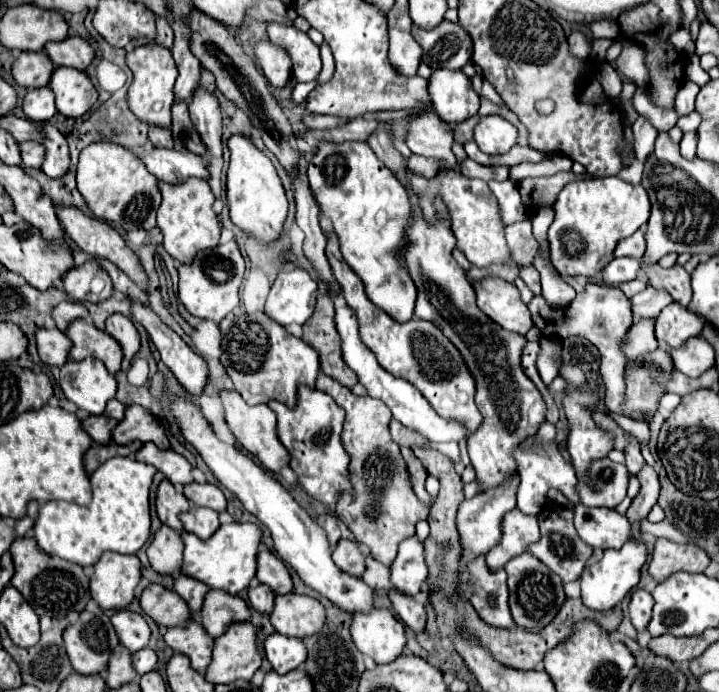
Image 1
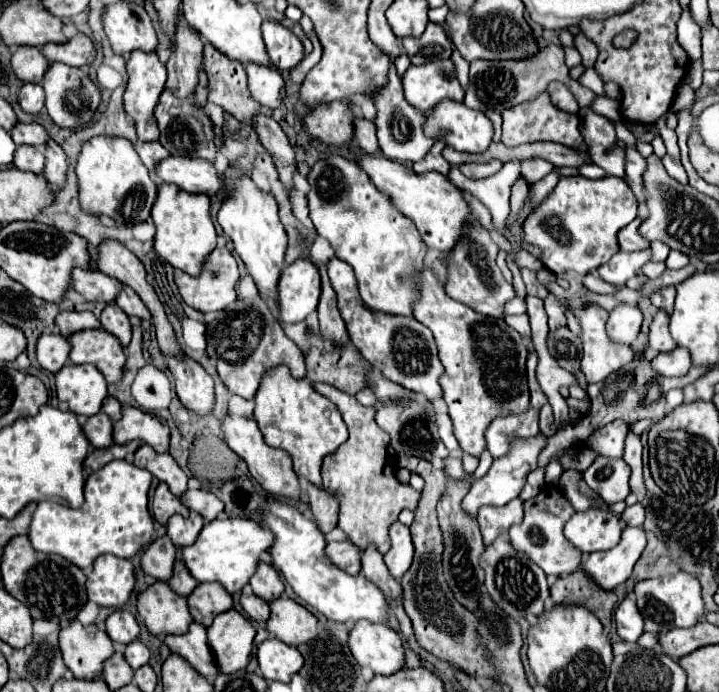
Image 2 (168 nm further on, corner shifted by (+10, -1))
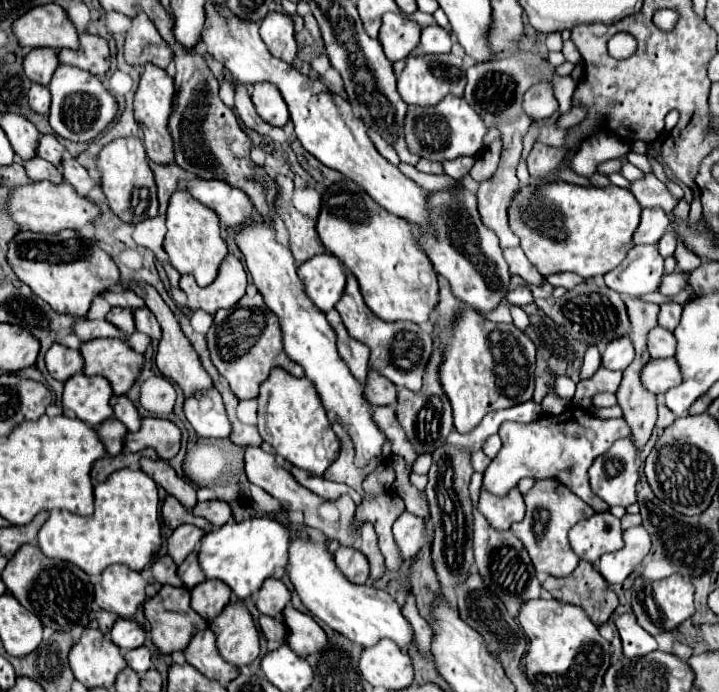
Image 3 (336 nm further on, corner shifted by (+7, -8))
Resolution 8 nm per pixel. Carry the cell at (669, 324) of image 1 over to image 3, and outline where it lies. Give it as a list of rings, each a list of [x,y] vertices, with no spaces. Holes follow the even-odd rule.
[[[657,326],[655,330],[651,330],[647,346],[649,346],[651,358],[671,358],[671,356],[675,356],[677,340],[675,340],[671,330],[667,330],[663,326]]]

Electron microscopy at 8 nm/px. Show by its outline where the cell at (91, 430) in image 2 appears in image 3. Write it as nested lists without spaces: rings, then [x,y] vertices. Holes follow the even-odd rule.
[[[109,418],[99,424],[97,434],[99,434],[99,440],[105,444],[107,454],[117,456],[123,450],[123,436],[127,434],[127,428],[117,418]]]

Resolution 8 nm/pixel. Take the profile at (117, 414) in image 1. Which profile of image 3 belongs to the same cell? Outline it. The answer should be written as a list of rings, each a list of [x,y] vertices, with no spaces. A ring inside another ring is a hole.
[[[113,396],[113,398],[111,398],[111,408],[113,408],[113,412],[115,412],[115,418],[121,420],[121,422],[127,426],[129,432],[139,430],[141,418],[139,418],[139,414],[137,414],[137,408],[129,402],[127,396]]]

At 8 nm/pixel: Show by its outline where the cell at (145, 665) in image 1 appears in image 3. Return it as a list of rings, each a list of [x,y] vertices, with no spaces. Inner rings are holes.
[[[145,646],[127,650],[127,652],[125,652],[125,660],[127,660],[127,664],[129,664],[135,672],[139,672],[139,674],[143,674],[143,672],[147,672],[147,670],[151,668],[151,652],[149,652]]]

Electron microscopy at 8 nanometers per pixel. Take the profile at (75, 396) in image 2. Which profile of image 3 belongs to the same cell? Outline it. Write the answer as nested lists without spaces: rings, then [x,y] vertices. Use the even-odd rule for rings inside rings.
[[[75,374],[65,382],[63,408],[73,412],[79,420],[97,426],[113,416],[113,408],[109,406],[111,396],[113,390],[107,378]]]

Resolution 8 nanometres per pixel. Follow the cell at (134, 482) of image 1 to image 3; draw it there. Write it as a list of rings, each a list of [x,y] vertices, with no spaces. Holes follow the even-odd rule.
[[[123,468],[95,486],[95,512],[91,516],[73,516],[67,510],[51,510],[39,530],[37,546],[43,554],[67,560],[87,574],[101,574],[111,564],[125,564],[131,570],[143,570],[161,548],[159,496],[157,484],[141,470]]]

